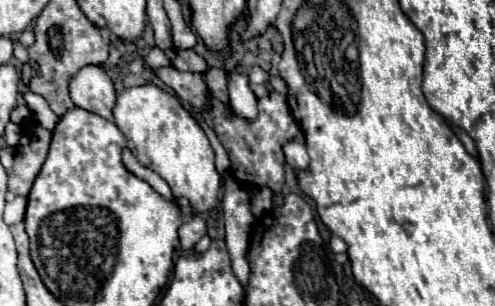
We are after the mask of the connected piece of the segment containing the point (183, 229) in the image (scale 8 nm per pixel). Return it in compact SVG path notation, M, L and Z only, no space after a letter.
M195 215L179 227L179 245L183 251L191 251L193 245L207 233L207 223L203 217Z

